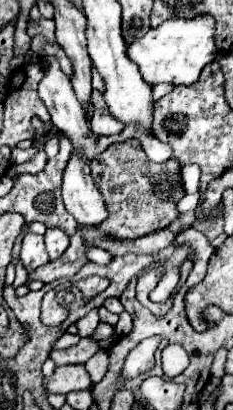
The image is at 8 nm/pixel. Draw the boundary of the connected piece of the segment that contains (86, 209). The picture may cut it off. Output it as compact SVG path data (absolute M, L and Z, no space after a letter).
M78 150L72 152L63 174L62 199L76 222L94 226L106 218L104 200L90 176L90 162Z

